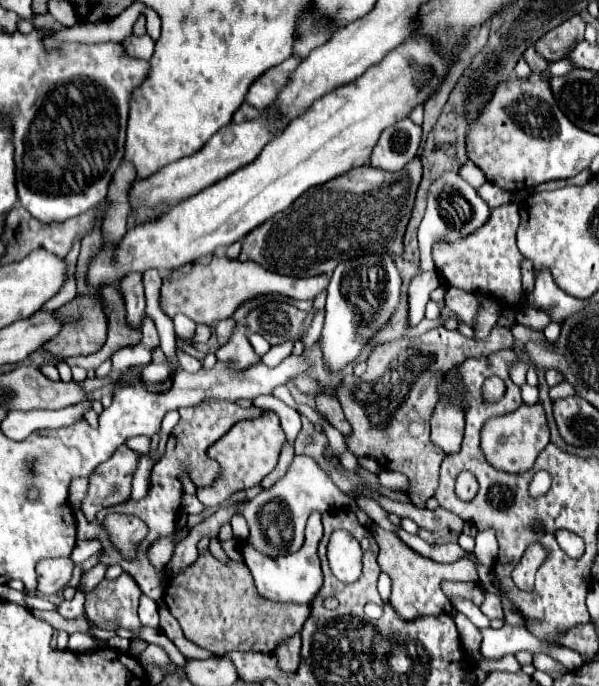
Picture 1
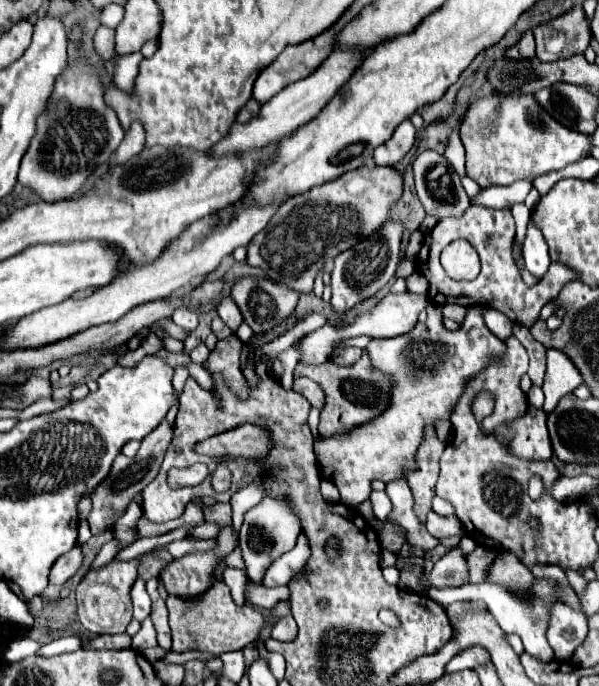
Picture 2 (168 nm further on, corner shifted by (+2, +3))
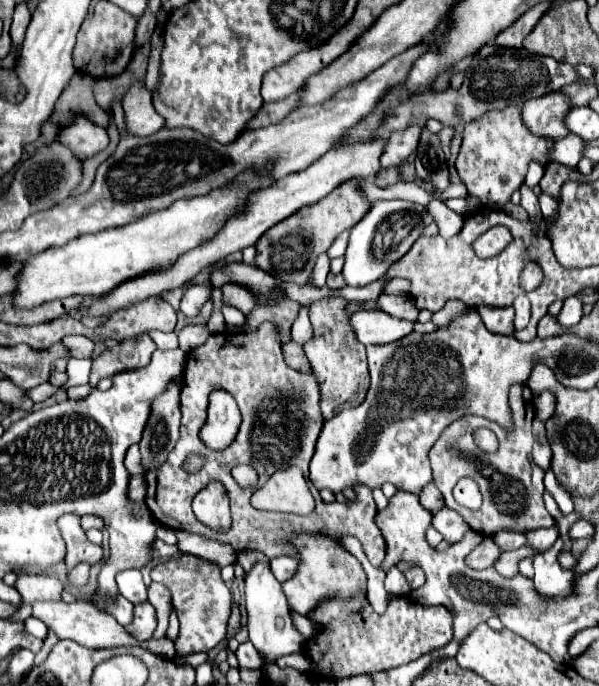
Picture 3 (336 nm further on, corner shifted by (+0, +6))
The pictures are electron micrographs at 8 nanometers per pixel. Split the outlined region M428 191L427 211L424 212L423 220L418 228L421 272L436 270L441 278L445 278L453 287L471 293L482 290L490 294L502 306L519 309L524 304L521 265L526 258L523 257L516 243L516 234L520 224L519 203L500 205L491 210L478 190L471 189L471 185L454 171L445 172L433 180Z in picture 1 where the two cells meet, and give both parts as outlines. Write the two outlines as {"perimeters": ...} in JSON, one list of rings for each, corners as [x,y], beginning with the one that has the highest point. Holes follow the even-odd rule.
{"perimeters":[[[[449,171],[432,181],[429,187],[427,208],[418,228],[418,246],[420,252],[421,272],[436,270],[433,260],[433,248],[438,243],[454,243],[463,240],[483,228],[490,221],[491,209],[483,200],[478,190],[471,189],[458,172]]],[[[514,203],[509,205],[500,205],[491,210],[490,221],[487,221],[483,228],[473,233],[463,240],[454,241],[454,243],[438,243],[433,248],[433,260],[436,266],[436,272],[441,278],[445,278],[453,287],[464,289],[466,292],[475,293],[479,290],[490,294],[502,306],[518,308],[524,304],[524,291],[522,289],[522,261],[521,251],[517,246],[517,231],[520,224],[520,205]]]]}

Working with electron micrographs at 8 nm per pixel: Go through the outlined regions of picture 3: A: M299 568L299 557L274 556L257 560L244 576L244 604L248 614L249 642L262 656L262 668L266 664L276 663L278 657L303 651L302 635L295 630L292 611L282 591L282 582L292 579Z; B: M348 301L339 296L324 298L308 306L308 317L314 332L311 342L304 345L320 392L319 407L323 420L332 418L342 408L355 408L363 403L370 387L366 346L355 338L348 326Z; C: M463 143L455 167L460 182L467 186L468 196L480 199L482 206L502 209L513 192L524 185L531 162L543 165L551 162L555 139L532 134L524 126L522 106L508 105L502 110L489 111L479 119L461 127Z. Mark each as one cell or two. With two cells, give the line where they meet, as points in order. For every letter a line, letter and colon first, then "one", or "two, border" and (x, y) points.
A: two, border (269, 559), (271, 573), (281, 582)
B: one
C: one

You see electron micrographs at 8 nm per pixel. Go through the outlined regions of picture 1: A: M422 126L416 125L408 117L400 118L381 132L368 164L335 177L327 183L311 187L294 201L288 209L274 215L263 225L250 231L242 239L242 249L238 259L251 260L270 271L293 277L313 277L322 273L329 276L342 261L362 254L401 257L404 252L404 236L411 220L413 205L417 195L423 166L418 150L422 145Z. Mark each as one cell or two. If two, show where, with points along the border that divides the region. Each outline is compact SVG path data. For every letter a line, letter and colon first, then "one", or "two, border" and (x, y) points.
A: two, border (417, 156), (411, 158), (398, 170), (393, 171), (367, 164)

